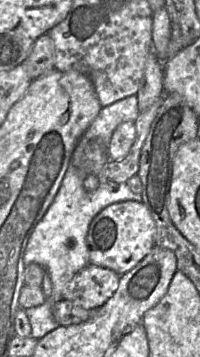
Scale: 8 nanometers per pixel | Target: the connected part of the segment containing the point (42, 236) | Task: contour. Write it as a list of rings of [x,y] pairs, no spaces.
[[[69,164],[57,194],[34,228],[26,247],[25,266],[31,263],[43,266],[52,281],[52,292],[45,302],[25,309],[32,329],[31,336],[37,340],[59,326],[52,313],[53,307],[57,302],[64,300],[65,288],[74,275],[90,263],[87,233],[93,218],[113,203],[130,200],[143,202],[142,196],[134,193],[126,183],[120,183],[117,187],[100,185],[94,191],[86,191],[83,181],[87,175],[79,167]]]

